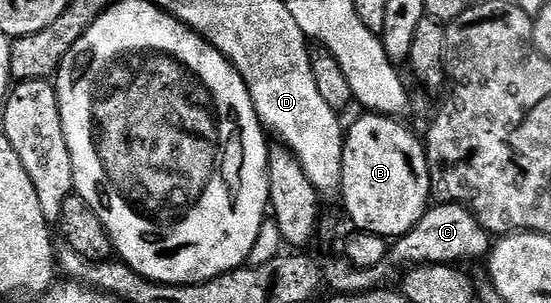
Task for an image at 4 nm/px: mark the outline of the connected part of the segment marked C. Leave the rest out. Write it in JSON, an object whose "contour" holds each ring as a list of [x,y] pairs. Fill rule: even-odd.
{"contour":[[[453,203],[434,204],[410,231],[392,246],[392,262],[398,266],[415,264],[454,264],[457,258],[470,258],[487,249],[488,235],[465,207]],[[414,262],[414,263],[413,263]]]}

